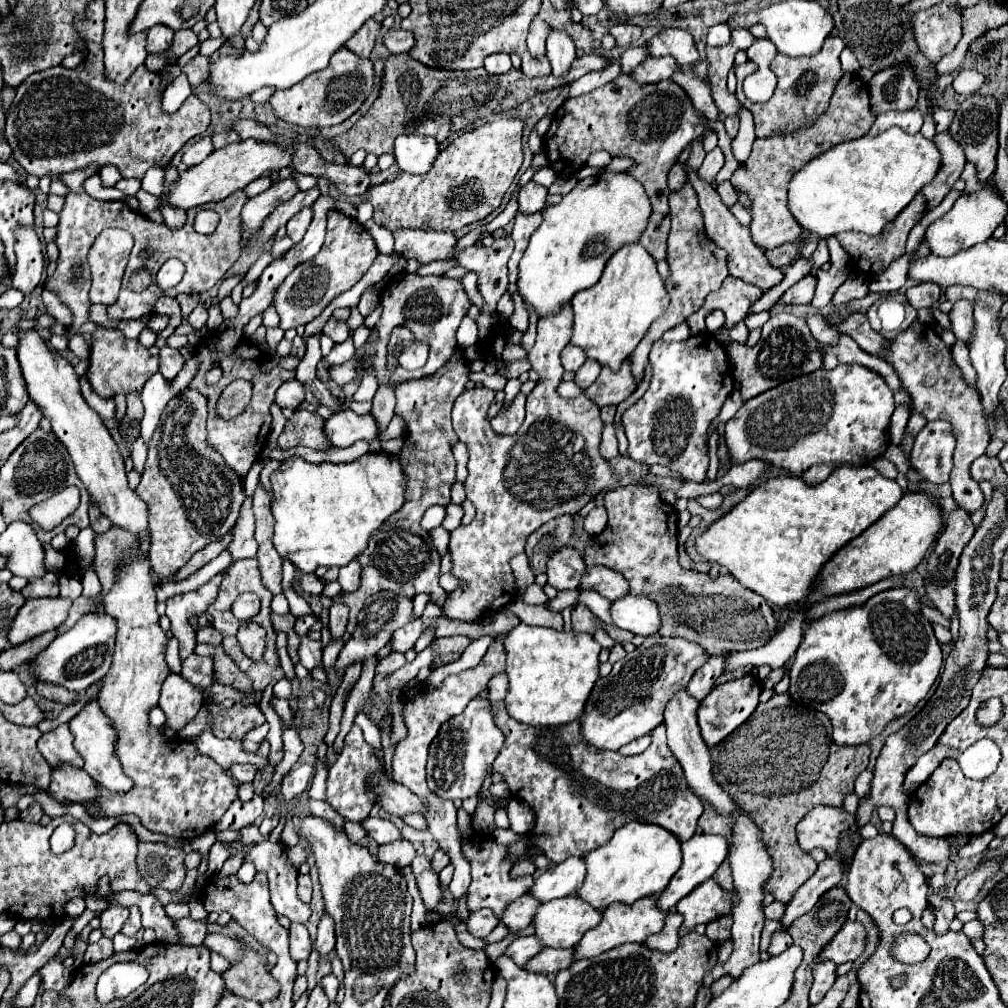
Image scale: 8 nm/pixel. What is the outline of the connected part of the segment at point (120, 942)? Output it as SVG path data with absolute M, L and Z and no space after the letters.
M122 933L114 937L114 953L124 953L130 951L132 947L134 947L134 937L124 937Z

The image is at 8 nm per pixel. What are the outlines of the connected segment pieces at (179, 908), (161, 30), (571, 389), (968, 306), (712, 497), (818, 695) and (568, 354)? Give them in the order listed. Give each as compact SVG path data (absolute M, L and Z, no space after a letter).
M169 903L164 906L164 909L166 914L172 919L181 919L190 914L188 904L183 903Z
M155 25L147 33L147 46L148 53L160 53L166 51L172 43L174 31L164 27L164 25Z
M562 381L558 386L558 393L560 396L565 398L586 395L586 391L578 387L573 381Z
M960 299L954 303L952 311L950 311L950 323L952 323L952 331L958 339L962 339L968 345L968 337L972 335L972 301Z
M715 492L712 494L696 497L697 500L703 507L707 509L716 509L720 507L723 496L719 492Z
M906 587L886 589L870 597L864 605L806 621L802 633L802 643L790 667L790 697L800 705L826 713L834 725L834 741L838 745L868 743L880 735L890 721L908 713L926 697L942 667L942 651L932 625L922 617L916 593Z
M566 345L562 349L562 365L564 365L566 371L578 371L584 361L586 361L586 353L584 353L582 347Z

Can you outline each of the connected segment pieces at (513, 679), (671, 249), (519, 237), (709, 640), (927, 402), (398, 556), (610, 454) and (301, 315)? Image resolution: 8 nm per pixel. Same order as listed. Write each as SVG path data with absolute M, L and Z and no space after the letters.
M520 623L506 635L504 647L508 653L506 675L510 679L510 691L504 701L508 713L516 721L534 727L548 727L580 719L586 699L600 677L598 653L602 647L592 639L592 635Z
M686 181L682 189L670 193L668 205L670 205L670 215L672 215L672 229L668 235L668 265L670 265L672 275L666 281L670 305L668 305L666 313L652 323L652 329L648 329L648 333L644 335L644 339L632 353L632 371L638 379L642 379L642 375L644 375L644 365L648 363L648 353L650 353L652 343L658 341L668 329L680 325L682 321L686 321L686 317L696 313L702 307L706 295L720 289L722 281L728 275L724 249L720 249L716 243L712 243L708 239L708 235L704 233L704 221L702 221L702 213L698 207L698 197L694 193L694 187L690 185L690 181Z
M540 212L526 215L516 213L514 218L514 231L512 231L512 239L516 243L516 249L512 253L508 261L508 278L509 282L516 283L516 277L518 277L518 263L520 263L520 257L524 255L524 249L528 247L528 239L530 235L538 229L538 225L542 223L542 215Z
M626 485L618 487L614 491L608 491L604 497L604 507L608 511L608 525L606 529L588 539L584 563L588 567L592 565L606 565L610 569L616 569L626 577L630 583L630 593L634 595L646 595L652 597L662 613L664 613L664 625L660 627L660 635L678 635L688 641L700 643L710 655L724 655L732 651L750 651L756 647L766 645L772 635L778 631L778 621L774 617L774 609L766 603L764 597L756 595L750 589L744 589L736 577L730 573L718 575L712 579L708 573L696 573L686 571L678 563L678 511L660 499L658 491L650 485Z
M918 319L904 331L900 331L894 339L886 339L884 355L882 355L900 377L900 383L910 395L912 413L924 415L930 419L944 419L952 425L952 433L956 435L956 451L954 451L954 467L950 473L950 485L954 491L954 499L968 513L974 513L984 503L984 495L976 481L970 477L970 465L984 455L990 437L988 437L988 417L984 415L978 393L970 389L962 373L948 373L948 361L952 359L946 343L936 335L932 325L924 325Z
M456 345L452 357L434 375L416 381L404 381L398 385L400 389L396 389L396 415L400 415L408 425L404 449L398 455L408 477L408 493L404 507L388 517L378 533L372 533L368 549L358 557L362 565L360 587L350 593L342 591L340 597L336 597L336 601L344 603L350 609L348 633L358 627L358 613L364 607L364 601L378 591L392 591L410 599L418 593L430 593L430 601L438 607L444 607L444 603L448 601L448 593L438 583L440 555L432 543L430 533L420 529L420 519L428 507L450 503L450 489L456 481L456 461L452 455L452 447L454 443L458 443L458 437L452 429L450 411L468 381L470 369L462 359L462 349Z
M604 429L604 431L602 431L600 455L604 455L606 461L618 457L618 441L616 441L616 435L614 435L614 429Z
M330 211L328 233L320 253L312 261L296 267L276 291L274 307L280 315L280 327L296 329L300 325L314 321L334 297L338 297L342 291L352 289L362 279L362 275L370 269L378 255L380 251L376 247L376 241L364 231L362 225L342 215L340 211Z

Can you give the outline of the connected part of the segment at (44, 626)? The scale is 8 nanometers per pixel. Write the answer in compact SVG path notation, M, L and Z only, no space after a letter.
M34 597L28 599L20 613L16 615L16 621L12 621L10 629L10 645L20 645L40 633L58 629L72 607L72 599L68 597Z

